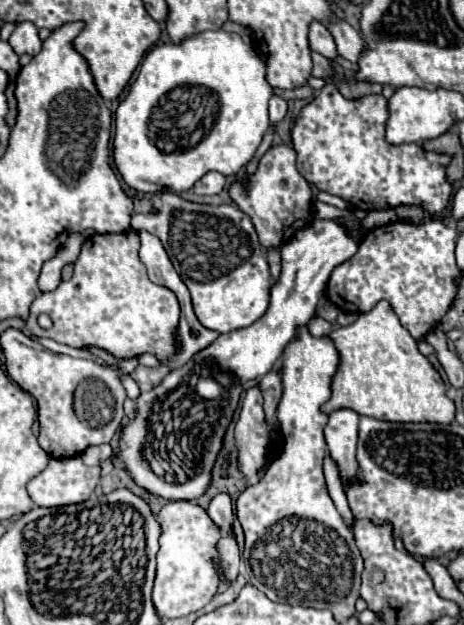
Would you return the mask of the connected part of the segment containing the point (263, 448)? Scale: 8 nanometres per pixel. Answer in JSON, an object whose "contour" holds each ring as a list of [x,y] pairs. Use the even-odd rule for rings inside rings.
{"contour":[[[259,387],[247,391],[239,421],[235,425],[237,467],[245,479],[257,479],[267,461],[269,423],[263,413],[263,397]]]}

